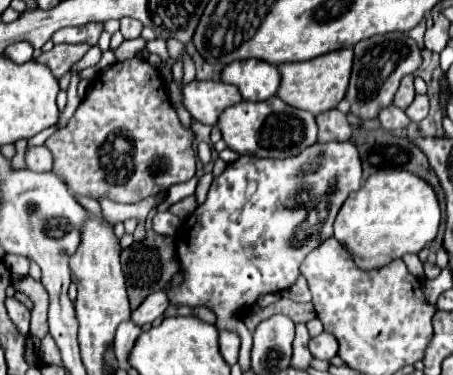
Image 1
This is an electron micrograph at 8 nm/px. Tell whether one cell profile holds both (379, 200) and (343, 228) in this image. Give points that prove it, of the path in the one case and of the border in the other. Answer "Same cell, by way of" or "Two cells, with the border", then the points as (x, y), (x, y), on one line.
Same cell, by way of (373, 210)

